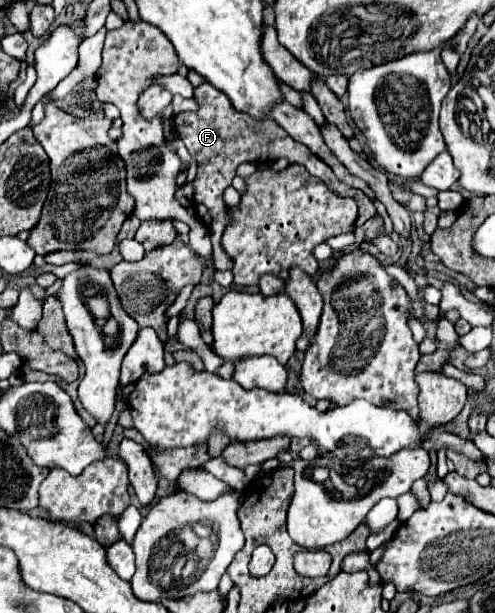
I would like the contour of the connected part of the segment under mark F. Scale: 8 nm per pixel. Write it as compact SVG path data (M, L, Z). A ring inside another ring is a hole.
M204 81L202 85L198 85L194 89L194 101L198 103L198 111L186 111L186 113L178 113L174 117L174 125L176 131L180 133L188 153L194 157L198 169L196 169L196 177L194 177L194 207L198 217L202 219L202 223L206 225L210 237L212 237L212 259L214 259L214 267L218 271L226 271L232 269L232 259L224 253L222 245L220 245L220 237L226 225L226 217L224 217L224 209L226 203L222 199L224 189L232 183L232 179L236 176L236 167L244 161L254 161L254 163L270 163L274 159L286 157L290 163L300 163L304 165L312 175L316 175L320 181L326 183L328 189L332 189L336 195L346 195L352 197L358 203L358 221L356 225L366 223L370 217L376 215L376 209L372 205L372 201L354 187L344 185L342 181L336 179L336 175L332 173L332 169L320 161L320 157L316 157L314 153L308 151L306 145L294 141L290 135L286 135L282 131L282 127L270 119L268 115L264 119L254 119L248 113L240 113L236 109L232 109L232 103L228 101L228 97L216 89L214 85L210 85L208 81ZM264 137L264 139L262 139Z

